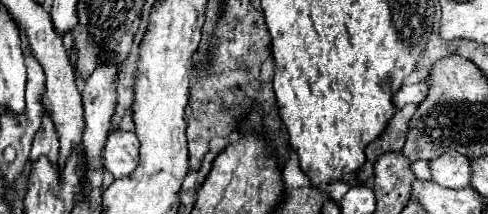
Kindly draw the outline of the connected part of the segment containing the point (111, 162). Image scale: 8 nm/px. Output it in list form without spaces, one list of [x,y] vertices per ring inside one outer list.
[[[114,130],[108,134],[102,160],[104,168],[114,174],[114,178],[124,178],[136,168],[138,160],[138,146],[136,144],[136,134],[134,132],[124,132],[124,130]]]

